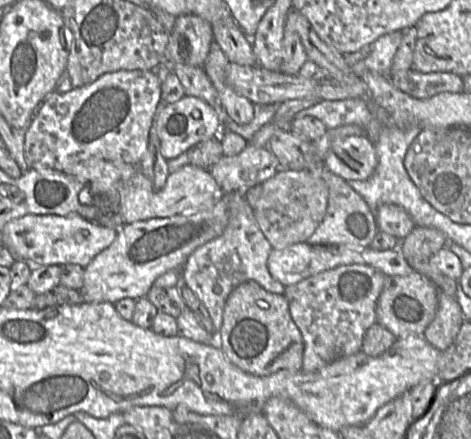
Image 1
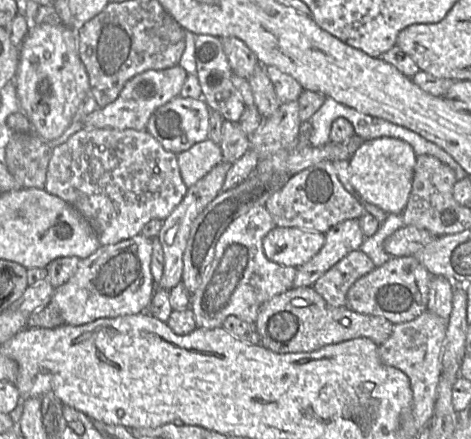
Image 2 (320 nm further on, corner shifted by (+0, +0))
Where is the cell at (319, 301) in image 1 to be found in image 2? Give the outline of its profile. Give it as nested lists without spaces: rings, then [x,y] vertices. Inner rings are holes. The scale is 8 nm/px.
[[[361,249],[355,250],[322,275],[313,289],[331,306],[345,307],[350,287],[374,269],[375,265],[370,257]]]

